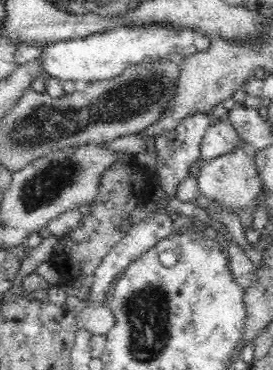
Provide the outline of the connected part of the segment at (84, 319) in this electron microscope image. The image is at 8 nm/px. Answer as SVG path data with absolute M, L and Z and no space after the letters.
M75 295L67 297L65 307L78 321L77 328L88 330L92 336L107 335L115 325L114 314L103 303L87 303Z

